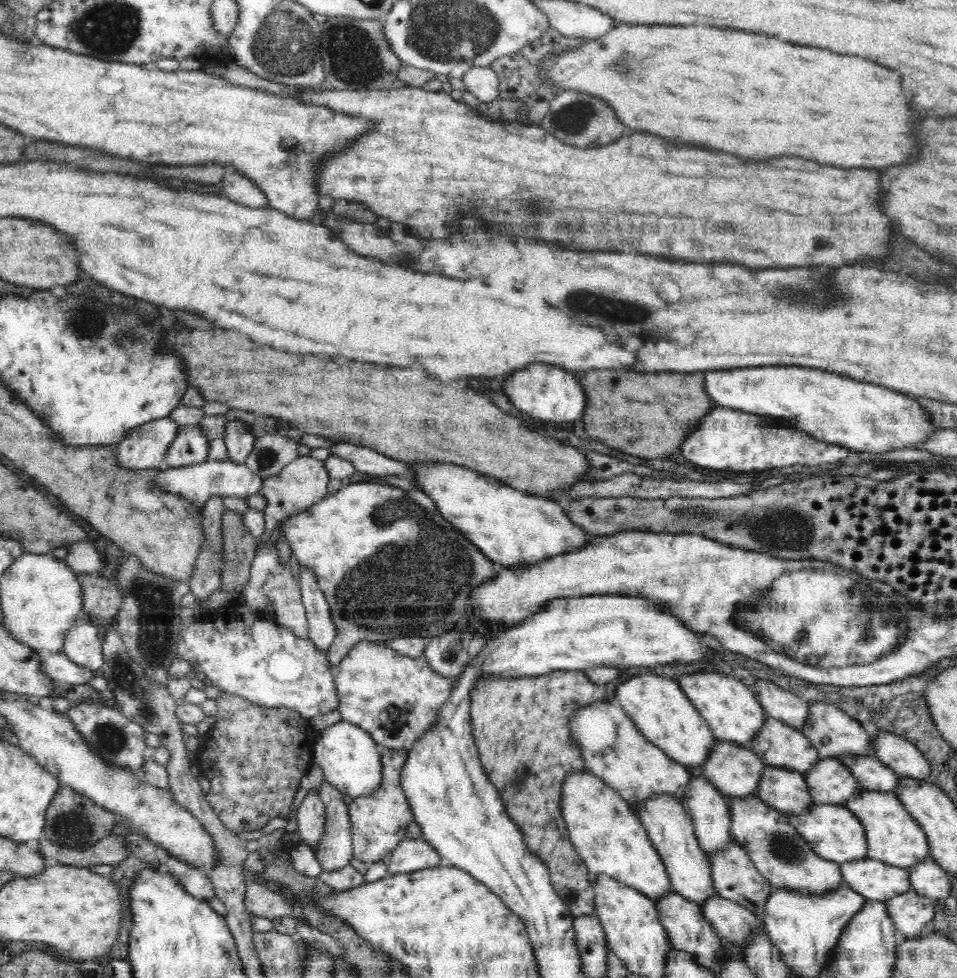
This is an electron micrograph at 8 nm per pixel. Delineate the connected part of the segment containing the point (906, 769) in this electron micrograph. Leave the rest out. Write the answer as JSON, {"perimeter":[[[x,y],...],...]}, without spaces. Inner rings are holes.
{"perimeter":[[[881,730],[872,740],[874,757],[888,766],[896,775],[925,782],[931,781],[932,766],[924,759],[919,748],[908,739],[890,731]]]}

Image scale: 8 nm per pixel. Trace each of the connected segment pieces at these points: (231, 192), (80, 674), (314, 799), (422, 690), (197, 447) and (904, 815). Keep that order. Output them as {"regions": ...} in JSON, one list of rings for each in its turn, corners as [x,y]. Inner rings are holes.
{"regions":[[[[228,171],[222,178],[222,195],[238,204],[249,207],[268,207],[265,194],[249,179],[241,174]]],[[[37,651],[41,671],[53,682],[68,682],[68,684],[88,684],[94,677],[94,670],[72,662],[64,653],[48,653]]],[[[308,790],[296,816],[301,842],[306,843],[313,851],[322,842],[326,820],[325,807],[319,792]]],[[[379,641],[356,643],[340,662],[335,685],[342,719],[369,732],[378,747],[404,750],[407,754],[424,732],[435,723],[439,708],[448,700],[453,689],[452,679],[438,674],[423,656],[412,658],[396,653],[392,647]]],[[[198,424],[181,426],[164,457],[166,467],[188,466],[208,458],[208,438]]],[[[859,788],[844,805],[858,818],[865,830],[867,856],[892,866],[910,868],[929,854],[926,833],[899,801],[895,793]]]]}

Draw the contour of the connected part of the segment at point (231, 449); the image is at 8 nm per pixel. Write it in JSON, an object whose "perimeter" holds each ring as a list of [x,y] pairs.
{"perimeter":[[[241,420],[227,421],[225,425],[224,442],[229,459],[234,463],[244,463],[252,452],[255,438],[251,430]]]}

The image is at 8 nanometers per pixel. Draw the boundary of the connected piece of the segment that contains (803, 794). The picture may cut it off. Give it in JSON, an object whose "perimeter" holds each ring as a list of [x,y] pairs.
{"perimeter":[[[765,766],[756,795],[788,818],[806,814],[814,803],[805,776],[777,766]]]}

